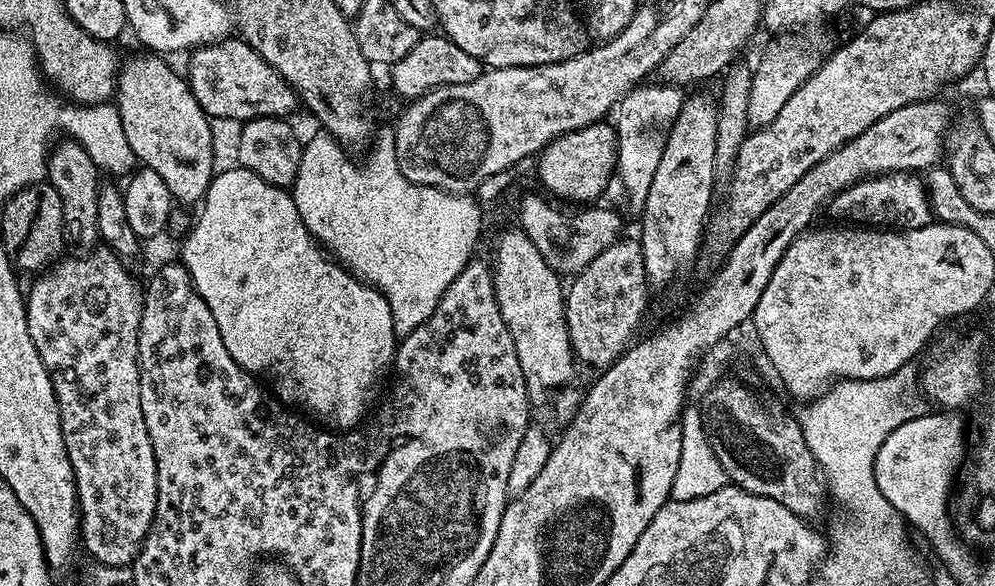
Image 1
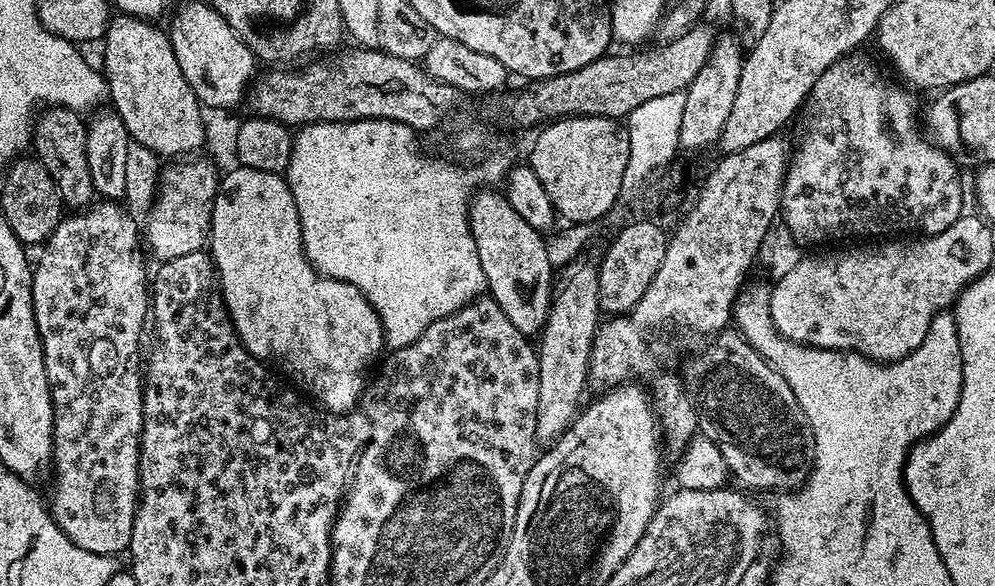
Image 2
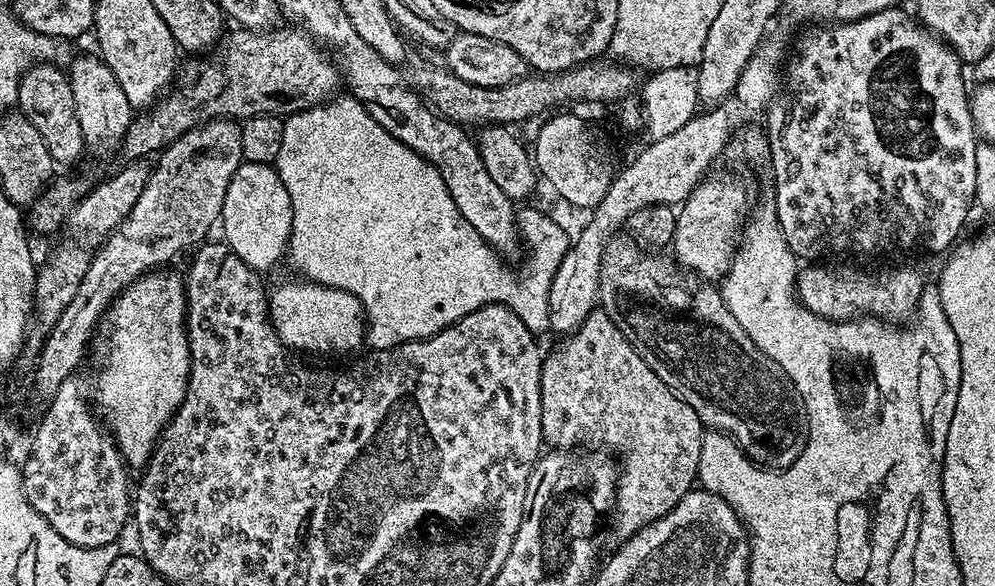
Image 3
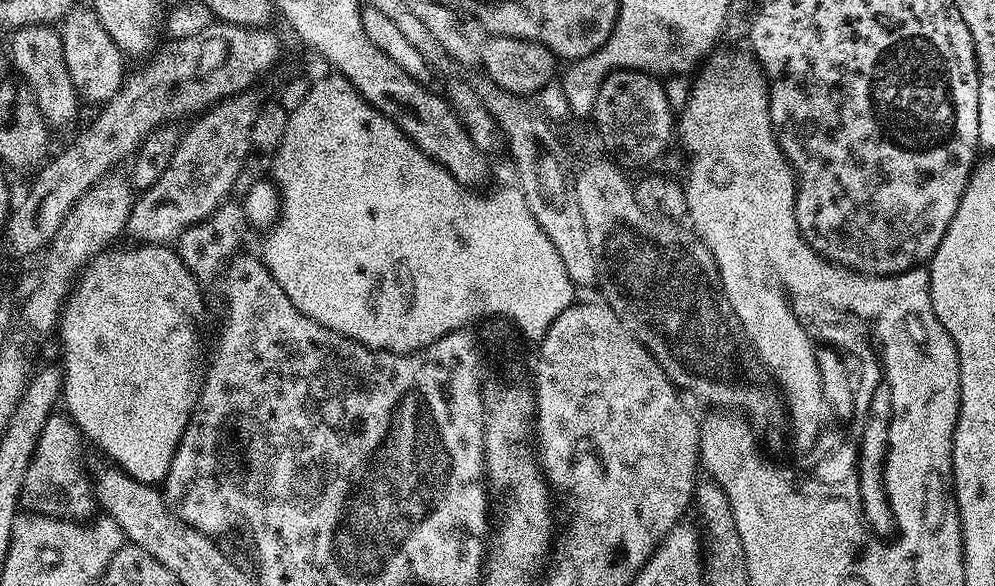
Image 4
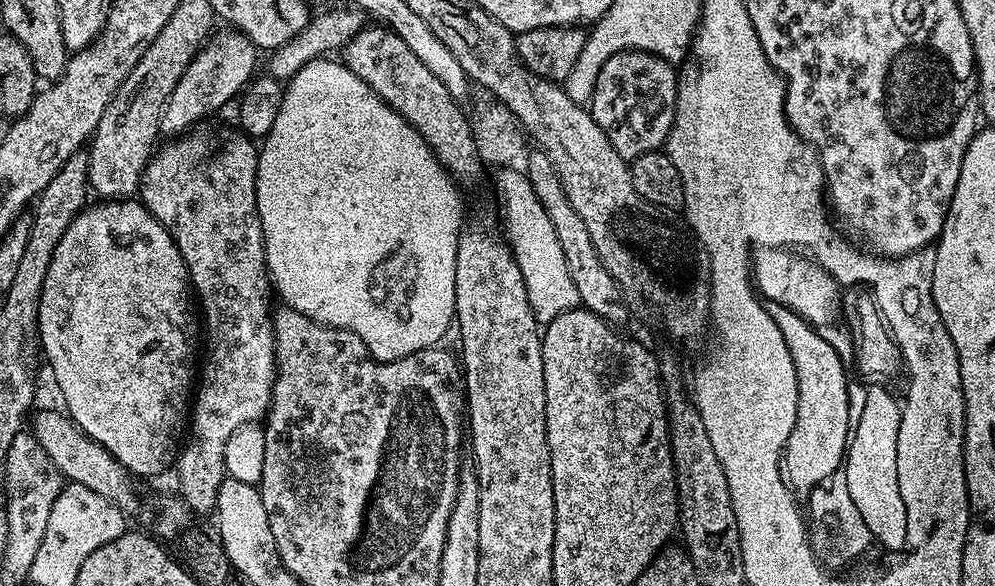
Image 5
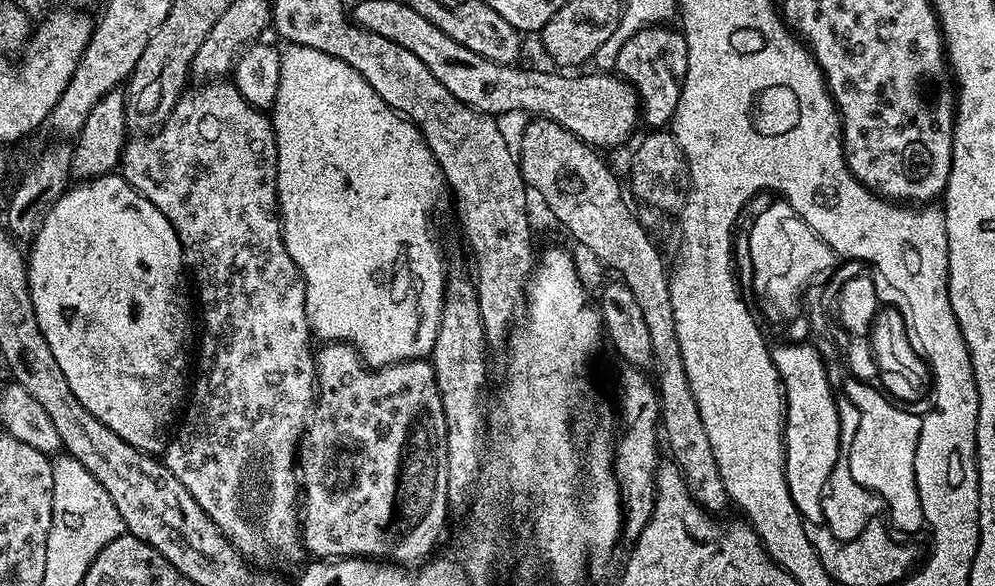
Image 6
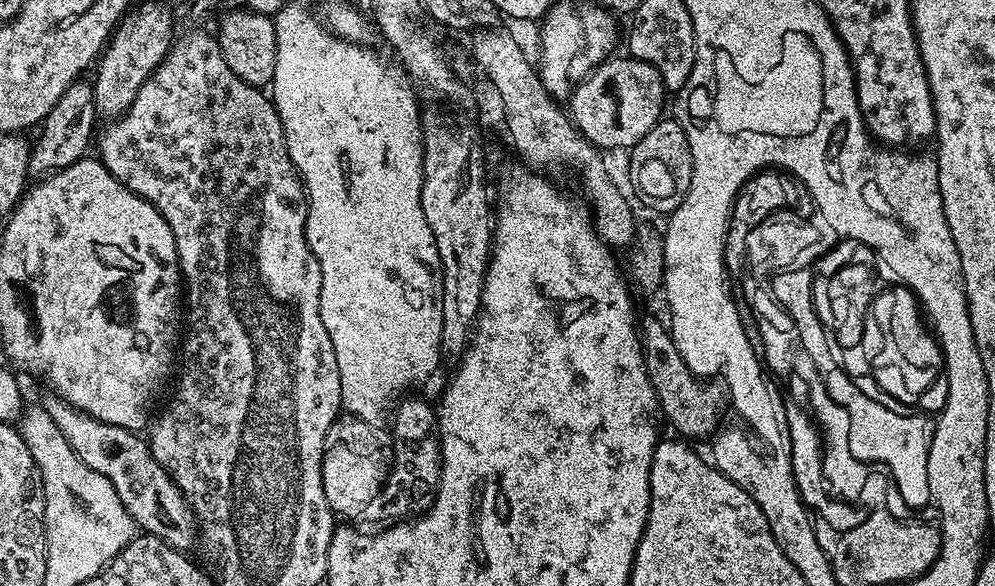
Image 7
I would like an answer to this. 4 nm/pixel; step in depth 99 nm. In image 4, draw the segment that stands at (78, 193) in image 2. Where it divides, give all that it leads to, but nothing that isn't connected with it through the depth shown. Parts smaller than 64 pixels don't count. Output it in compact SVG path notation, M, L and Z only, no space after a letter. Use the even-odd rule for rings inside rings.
M27 24L11 33L12 64L24 84L30 86L42 110L44 121L53 129L64 128L76 116L78 104L82 102L74 82L70 82L70 70L66 70L66 54L62 50L62 38L55 27L46 24Z

